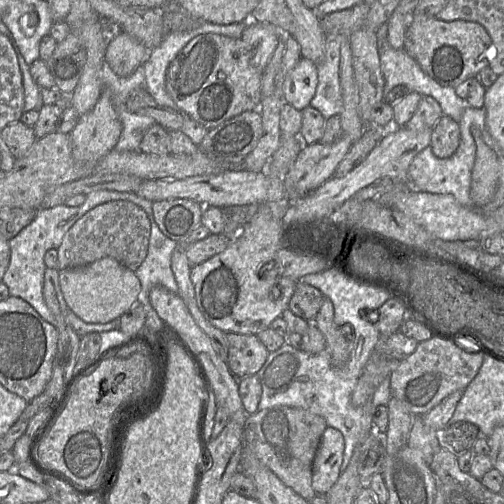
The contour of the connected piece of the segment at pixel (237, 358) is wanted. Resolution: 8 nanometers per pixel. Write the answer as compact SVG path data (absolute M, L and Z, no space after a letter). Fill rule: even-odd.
M228 332L226 340L227 365L231 373L237 379L257 374L269 353L257 336Z

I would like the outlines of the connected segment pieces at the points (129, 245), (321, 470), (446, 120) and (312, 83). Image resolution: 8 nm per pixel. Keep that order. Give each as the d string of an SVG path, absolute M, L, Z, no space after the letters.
M114 200L100 204L86 212L65 233L57 248L57 269L82 267L112 257L135 272L147 255L150 228L146 212L133 202Z
M327 426L322 434L312 464L312 488L316 493L327 493L341 473L343 460L343 434Z
M443 114L432 129L430 147L436 157L448 158L457 150L460 138L459 123Z
M302 57L284 78L283 92L286 102L302 111L310 105L317 85L317 65L310 59Z

